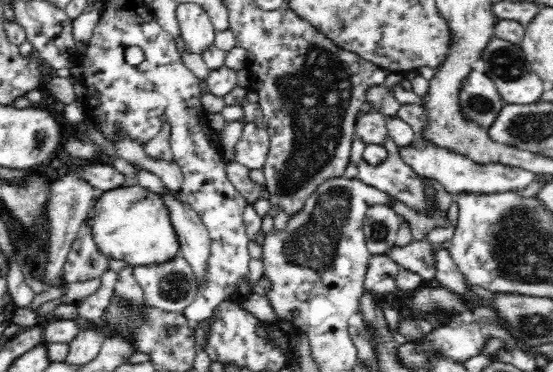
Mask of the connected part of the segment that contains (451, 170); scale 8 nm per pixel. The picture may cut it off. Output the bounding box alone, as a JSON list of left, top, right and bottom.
[400,138,536,195]

